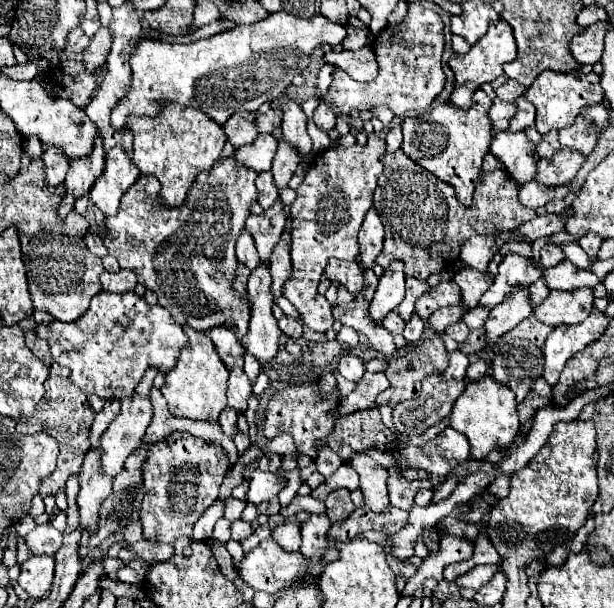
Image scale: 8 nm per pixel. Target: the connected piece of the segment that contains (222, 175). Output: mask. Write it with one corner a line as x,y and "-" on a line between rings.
229,157
221,165
215,165
211,171
205,171
195,179
183,201
183,211
183,205
171,209
161,203
161,183
157,177
141,175
123,195
117,215
103,219
105,247
123,269
133,271
139,277
139,283
159,297
159,305
165,307
179,325
191,325
197,331
209,331
213,327
233,327
237,341
241,341
249,329
251,305
247,297
233,289
233,281
237,277
235,243
245,225
245,219
249,217
249,207
257,201
255,179
255,171
233,163
233,159

